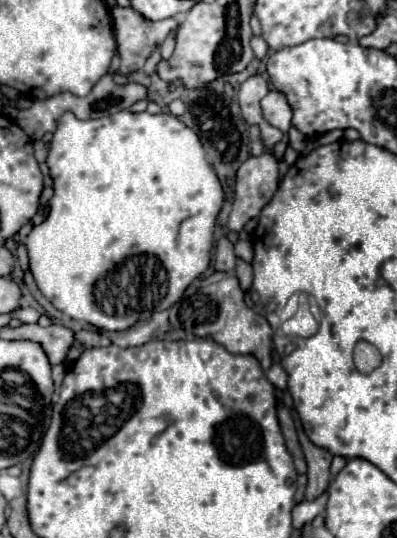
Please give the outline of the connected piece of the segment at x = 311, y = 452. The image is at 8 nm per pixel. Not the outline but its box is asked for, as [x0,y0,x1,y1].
[298,425,332,499]

